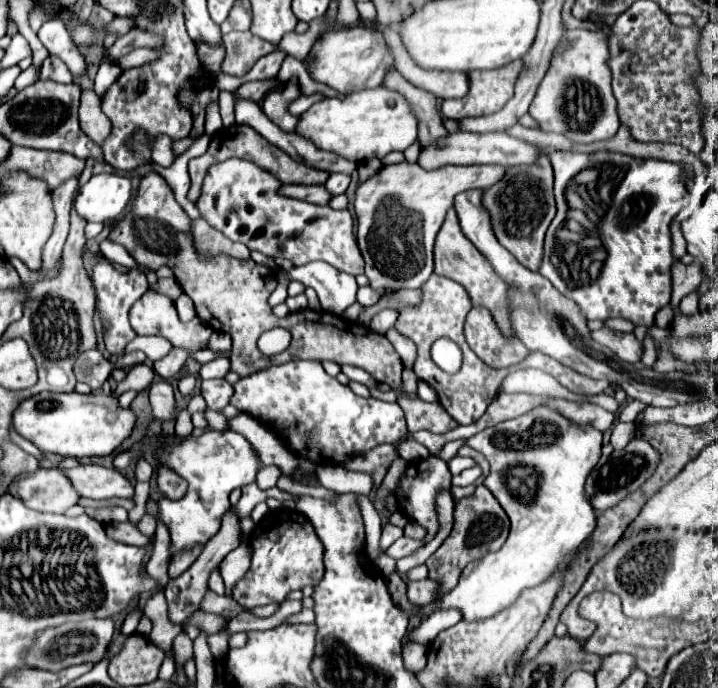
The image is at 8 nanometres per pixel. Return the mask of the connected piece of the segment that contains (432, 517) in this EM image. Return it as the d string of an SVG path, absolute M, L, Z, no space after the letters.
M430 455L428 459L422 459L422 461L412 461L408 465L408 469L404 471L404 477L400 479L398 487L392 491L396 501L398 501L398 507L400 511L414 523L422 525L426 529L426 535L424 535L424 543L432 541L432 537L436 535L438 531L438 517L436 517L436 505L434 505L434 499L436 499L436 493L440 489L448 489L450 487L450 469L446 465L446 461L442 461L440 457L436 455Z

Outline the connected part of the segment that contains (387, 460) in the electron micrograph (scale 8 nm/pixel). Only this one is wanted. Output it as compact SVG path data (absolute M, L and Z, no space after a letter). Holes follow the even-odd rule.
M380 445L380 447L374 447L372 451L368 451L366 457L356 457L356 459L344 463L344 467L372 475L374 489L378 489L384 481L384 473L388 473L394 459L398 459L394 445ZM378 473L382 473L382 477L378 477Z

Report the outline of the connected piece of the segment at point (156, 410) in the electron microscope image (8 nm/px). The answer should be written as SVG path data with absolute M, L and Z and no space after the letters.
M166 381L150 385L150 403L152 413L158 421L172 421L174 419L174 391L172 385Z

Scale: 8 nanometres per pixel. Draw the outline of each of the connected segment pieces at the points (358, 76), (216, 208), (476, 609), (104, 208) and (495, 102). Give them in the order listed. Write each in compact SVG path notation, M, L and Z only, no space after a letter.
M340 29L340 31L326 31L322 37L316 39L308 57L306 69L310 77L318 83L324 83L338 93L354 93L362 89L374 89L382 85L382 79L392 67L392 55L382 39L382 33L374 29Z
M226 159L208 169L196 207L202 219L210 223L214 229L222 231L232 241L244 243L252 251L264 253L266 257L284 257L290 259L294 265L306 265L310 261L326 261L344 273L352 273L352 275L364 273L364 259L356 243L354 221L350 211L336 211L328 205L322 207L308 201L284 197L280 195L280 187L282 183L272 173L258 167L256 163L244 159Z
M536 407L516 419L508 419L480 431L478 435L468 439L468 445L484 453L484 457L490 463L490 475L484 479L484 485L492 491L492 495L498 499L502 509L508 513L510 535L496 553L488 553L482 559L468 563L460 575L458 585L452 591L444 593L438 601L432 601L424 607L416 607L408 601L406 583L398 573L388 575L386 583L388 583L392 601L402 611L418 615L418 617L428 617L436 609L458 609L462 613L462 621L474 623L474 621L484 621L496 615L498 611L504 611L520 597L524 589L536 587L544 583L546 579L550 579L556 573L564 555L574 551L584 539L588 539L596 527L596 513L592 505L588 503L588 499L584 499L584 479L588 477L588 471L592 471L592 467L600 459L602 433L598 429L578 427L576 423L570 423L568 419L560 417L552 409Z
M116 173L92 175L86 185L80 187L74 209L84 221L118 219L132 199L130 179Z
M512 61L504 67L490 71L470 71L468 83L470 89L460 99L446 99L440 105L440 111L448 119L464 117L482 117L500 111L508 99L514 95L514 83L520 75L522 61Z

